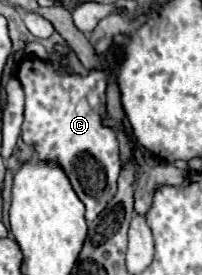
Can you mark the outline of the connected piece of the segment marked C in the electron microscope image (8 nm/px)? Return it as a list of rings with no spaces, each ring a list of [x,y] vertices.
[[[26,54],[26,56],[22,58],[20,66],[18,66],[18,80],[20,80],[22,88],[24,88],[24,124],[22,124],[22,140],[24,140],[26,144],[32,144],[32,146],[34,146],[38,160],[42,160],[42,162],[54,162],[54,164],[58,164],[58,166],[66,172],[66,176],[68,176],[68,180],[70,180],[70,184],[72,184],[76,196],[78,196],[78,198],[84,202],[84,206],[86,206],[86,220],[88,220],[88,222],[92,222],[92,220],[106,208],[106,204],[114,198],[114,194],[116,194],[116,180],[118,180],[120,164],[122,164],[122,162],[120,162],[120,156],[118,156],[118,138],[116,138],[116,132],[114,132],[114,128],[104,126],[104,118],[106,118],[106,80],[108,80],[108,74],[110,74],[110,70],[106,68],[106,70],[92,70],[88,76],[80,76],[80,74],[76,74],[76,72],[58,70],[58,68],[54,68],[50,62],[40,60],[40,58],[32,56],[32,54]]]

